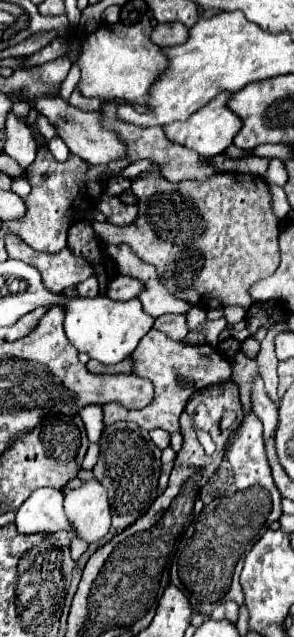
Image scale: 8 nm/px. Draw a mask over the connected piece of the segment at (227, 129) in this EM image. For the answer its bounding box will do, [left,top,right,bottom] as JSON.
[164,93,242,159]

